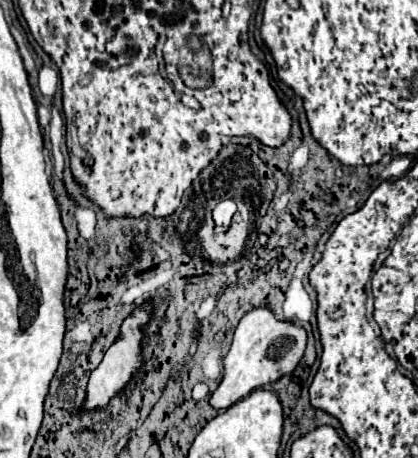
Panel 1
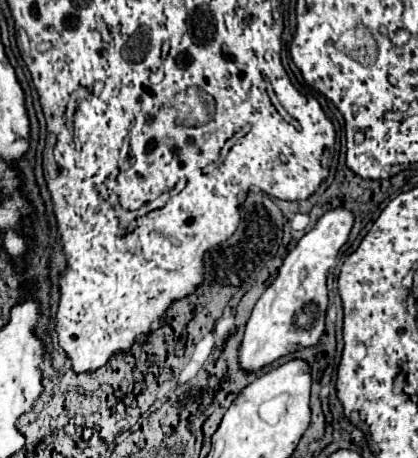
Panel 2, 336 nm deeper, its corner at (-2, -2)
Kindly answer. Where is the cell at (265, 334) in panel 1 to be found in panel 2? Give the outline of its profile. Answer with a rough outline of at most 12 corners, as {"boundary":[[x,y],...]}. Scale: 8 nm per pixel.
{"boundary":[[327,211],[285,257],[245,325],[255,375],[325,331],[327,271],[353,213]]}

